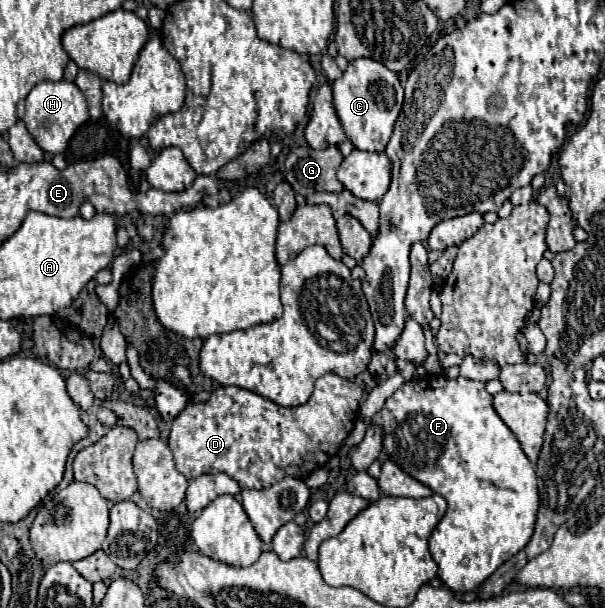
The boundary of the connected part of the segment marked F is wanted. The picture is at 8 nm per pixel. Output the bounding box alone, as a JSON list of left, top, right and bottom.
[371,376,539,592]

